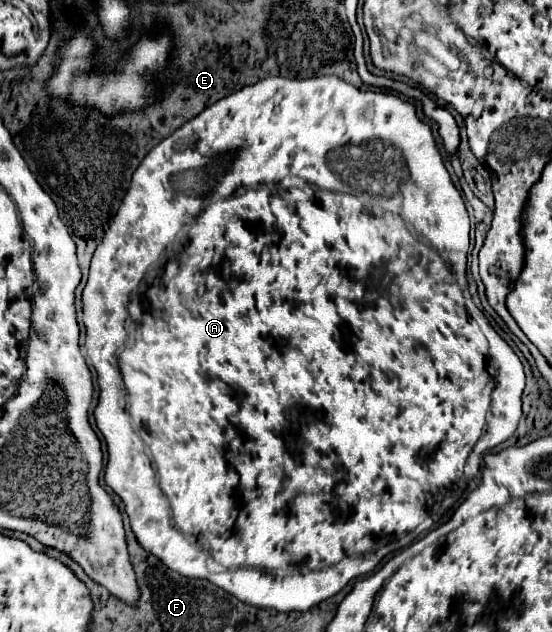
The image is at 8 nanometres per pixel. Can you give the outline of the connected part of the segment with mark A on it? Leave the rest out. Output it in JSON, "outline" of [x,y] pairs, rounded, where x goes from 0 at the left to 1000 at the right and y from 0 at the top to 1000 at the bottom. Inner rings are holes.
{"outline":[[[587,119],[587,122],[562,122],[562,125],[514,125],[514,122],[486,122],[486,125],[478,125],[478,128],[467,128],[467,131],[464,131],[464,134],[449,134],[449,138],[442,138],[442,141],[435,141],[435,144],[428,144],[428,147],[420,147],[420,150],[413,150],[413,153],[406,153],[406,157],[399,157],[399,160],[391,160],[391,166],[380,166],[380,169],[377,169],[377,172],[370,172],[370,176],[366,176],[366,179],[362,179],[362,182],[355,182],[355,185],[351,185],[351,188],[348,188],[348,191],[341,191],[341,195],[333,195],[333,198],[330,198],[330,201],[326,201],[326,204],[322,204],[322,207],[319,207],[319,210],[312,210],[312,214],[308,214],[308,217],[301,217],[301,220],[297,220],[297,223],[293,223],[293,226],[290,226],[290,229],[283,229],[283,233],[279,233],[279,236],[275,236],[275,242],[268,242],[268,248],[261,248],[261,255],[257,255],[257,258],[254,258],[254,261],[250,261],[250,267],[246,267],[246,274],[243,274],[243,280],[239,280],[239,290],[236,290],[236,299],[232,299],[232,305],[228,305],[228,309],[225,309],[225,318],[221,318],[221,324],[217,324],[217,331],[214,331],[214,337],[210,337],[210,343],[207,343],[207,350],[203,350],[203,353],[199,353],[199,359],[196,359],[196,366],[192,366],[192,372],[188,372],[188,378],[185,378],[185,381],[181,381],[181,388],[178,388],[178,391],[174,391],[174,400],[170,400],[170,407],[167,407],[167,419],[163,419],[163,438],[159,438],[159,448],[156,448],[156,454],[152,454],[152,460],[149,460],[149,479],[152,479],[152,517],[156,517],[156,536],[152,536],[152,552],[156,552],[156,565],[163,565],[163,574],[167,574],[167,581],[170,581],[170,584],[174,584],[174,593],[178,593],[178,612],[181,612],[181,628],[178,628],[178,641],[174,641],[174,647],[170,647],[170,663],[174,663],[174,672],[178,672],[178,679],[181,679],[181,685],[185,685],[185,688],[188,688],[188,695],[192,695],[192,704],[196,704],[196,736],[192,736],[192,752],[188,752],[188,761],[192,761],[192,767],[196,767],[196,771],[203,771],[203,774],[207,774],[207,777],[210,777],[210,780],[214,780],[214,783],[217,783],[217,790],[221,790],[221,793],[225,793],[225,802],[228,802],[228,812],[232,812],[232,818],[236,818],[236,834],[239,834],[239,840],[243,840],[243,847],[246,847],[246,853],[250,853],[250,859],[254,859],[254,862],[257,862],[257,866],[261,866],[261,869],[264,869],[264,872],[268,872],[268,875],[275,875],[275,878],[283,878],[283,881],[286,881],[286,884],[290,884],[290,888],[293,888],[293,891],[297,891],[297,894],[301,894],[301,897],[308,897],[308,900],[315,900],[315,903],[319,903],[319,907],[326,907],[326,910],[344,910],[344,913],[348,913],[348,916],[377,916],[377,919],[384,919],[384,922],[388,922],[388,926],[395,926],[395,929],[402,929],[402,932],[409,932],[409,935],[413,935],[413,938],[417,938],[417,941],[424,941],[424,945],[428,945],[428,948],[435,948],[435,951],[438,951],[438,954],[449,954],[449,957],[460,957],[460,960],[475,960],[475,964],[500,964],[500,967],[511,967],[511,970],[522,970],[522,967],[558,967],[558,964],[562,964],[562,960],[565,960],[565,957],[576,957],[576,954],[580,954],[580,951],[587,951],[587,948],[594,948],[594,945],[601,945],[601,941],[609,941],[609,938],[612,938],[612,935],[616,935],[616,932],[623,932],[623,929],[627,929],[627,922],[630,922],[630,919],[634,919],[634,916],[645,916],[645,913],[652,913],[652,910],[663,910],[663,907],[670,907],[670,903],[674,903],[674,900],[678,900],[678,897],[681,897],[681,894],[685,894],[685,891],[688,891],[688,888],[692,888],[692,884],[696,884],[696,881],[688,881],[688,875],[685,875],[685,872],[692,872],[692,869],[688,869],[688,866],[692,866],[692,862],[699,862],[699,859],[707,859],[707,856],[717,856],[717,853],[725,853],[725,850],[728,850],[728,847],[736,847],[736,843],[739,843],[739,847],[736,847],[736,850],[728,850],[728,853],[725,853],[725,869],[732,869],[732,866],[739,866],[739,862],[743,862],[743,859],[750,859],[750,856],[754,856],[754,853],[757,853],[757,850],[761,850],[761,847],[764,847],[764,843],[768,843],[768,840],[775,840],[775,837],[779,837],[779,834],[783,834],[783,831],[790,831],[790,828],[797,828],[797,821],[801,821],[801,818],[804,818],[804,815],[808,815],[808,812],[812,812],[812,809],[815,809],[815,805],[819,805],[819,802],[822,802],[822,796],[828,796],[828,793],[830,793],[830,791],[832,791],[832,790],[833,790],[833,788],[835,788],[835,785],[837,785],[837,783],[839,783],[839,780],[841,780],[841,777],[842,777],[842,775],[837,775],[837,774],[844,774],[844,772],[846,772],[846,769],[848,769],[848,763],[846,763],[846,761],[850,761],[850,759],[853,759],[853,758],[857,758],[857,756],[859,756],[859,755],[862,755],[862,753],[864,753],[864,752],[866,752],[866,750],[868,750],[868,748],[870,748],[870,742],[871,742],[871,736],[873,736],[873,729],[875,729],[875,725],[873,725],[873,723],[875,723],[875,722],[877,722],[877,718],[879,718],[879,717],[882,717],[882,715],[884,715],[884,710],[895,710],[895,707],[899,707],[899,704],[906,704],[906,701],[909,701],[909,698],[917,698],[917,695],[924,695],[924,691],[928,691],[928,688],[931,688],[931,682],[935,682],[935,676],[938,676],[938,666],[942,666],[942,660],[946,660],[946,619],[949,619],[949,606],[953,606],[953,597],[949,597],[949,584],[946,584],[946,574],[942,574],[942,568],[938,568],[938,565],[935,565],[935,559],[931,559],[931,555],[928,555],[928,549],[924,549],[924,546],[920,546],[920,543],[917,543],[917,540],[913,540],[913,536],[909,536],[909,533],[906,533],[906,530],[902,530],[902,527],[899,527],[899,524],[895,524],[895,521],[891,521],[891,517],[888,517],[888,511],[884,511],[884,508],[880,508],[880,502],[877,502],[877,498],[875,498],[875,495],[873,495],[873,494],[871,494],[871,492],[870,492],[870,491],[868,491],[868,489],[866,489],[866,487],[864,487],[864,486],[862,486],[862,484],[861,484],[861,481],[859,481],[859,479],[857,479],[857,475],[855,475],[855,470],[853,470],[853,467],[851,467],[851,464],[850,464],[850,457],[848,457],[848,443],[846,443],[846,432],[848,432],[848,421],[846,421],[846,403],[848,403],[848,397],[850,397],[850,391],[851,391],[851,375],[850,375],[850,369],[851,369],[851,347],[850,347],[850,340],[848,340],[848,335],[846,335],[846,331],[844,331],[844,328],[842,328],[842,323],[841,323],[841,320],[839,320],[839,318],[841,318],[841,315],[839,315],[839,313],[837,313],[837,309],[835,309],[835,304],[832,304],[832,302],[830,302],[830,299],[826,299],[826,296],[822,296],[822,293],[819,293],[819,283],[815,283],[815,274],[812,274],[812,271],[808,271],[808,264],[804,264],[804,255],[801,255],[801,245],[797,245],[797,239],[793,239],[793,233],[790,233],[790,223],[786,223],[786,217],[783,217],[783,207],[779,207],[779,201],[775,201],[775,198],[772,198],[772,195],[764,195],[764,191],[761,191],[761,188],[757,188],[757,185],[754,185],[754,172],[750,172],[750,166],[748,166],[748,165],[746,165],[746,163],[743,163],[743,161],[739,161],[739,160],[734,160],[734,158],[730,158],[730,157],[725,157],[725,153],[717,153],[717,150],[703,150],[703,147],[685,147],[685,144],[652,144],[652,141],[645,141],[645,138],[641,138],[641,134],[634,134],[634,131],[627,131],[627,128],[620,128],[620,125],[612,125],[612,122],[605,122],[605,119]],[[486,255],[500,255],[500,264],[489,264],[489,267],[486,267]],[[522,277],[536,277],[536,280],[547,280],[547,283],[551,283],[551,286],[554,286],[554,290],[569,290],[569,293],[554,293],[554,296],[525,296],[525,299],[518,299],[518,296],[507,296],[507,293],[482,293],[482,290],[504,290],[504,286],[511,286],[511,283],[514,283],[514,280],[522,280]],[[304,394],[315,394],[315,399],[319,399],[319,400],[326,400],[326,399],[324,399],[324,397],[330,397],[330,400],[326,400],[326,403],[322,403],[322,407],[319,407],[319,410],[308,410],[308,413],[301,413],[301,416],[293,416],[293,407],[297,407],[297,400],[301,400],[301,397],[304,397]],[[290,416],[293,416],[293,426],[286,426],[286,432],[290,432],[290,438],[286,438],[286,451],[283,451],[283,460],[279,460],[279,464],[283,464],[283,467],[279,467],[279,470],[275,470],[275,476],[268,476],[268,483],[261,483],[261,489],[239,489],[239,476],[243,476],[243,473],[246,473],[246,470],[250,470],[250,460],[254,460],[254,459],[252,459],[252,457],[254,457],[254,454],[255,454],[255,453],[257,453],[257,451],[259,451],[259,449],[257,449],[257,448],[255,448],[255,445],[257,445],[257,443],[259,443],[259,441],[261,441],[261,432],[264,432],[264,430],[266,430],[266,427],[270,427],[270,426],[275,426],[275,422],[279,422],[279,419],[290,419]]]}

